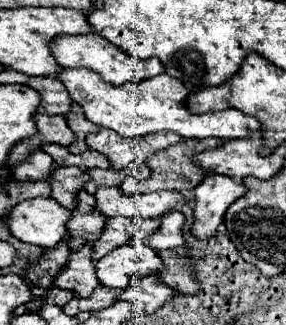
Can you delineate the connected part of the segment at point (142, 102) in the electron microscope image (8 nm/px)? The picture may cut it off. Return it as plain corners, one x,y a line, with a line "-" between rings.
63,67
55,77
65,85
69,97
81,105
83,115
89,117
89,121
93,121
99,127
109,127
121,137
143,137
145,133
173,131
183,139
205,139
205,137
239,139
247,137
247,133
259,131
259,121
255,117
245,117
245,113
239,113
235,109
203,115
189,113
189,109
185,107
189,91
183,87
181,81
169,77
167,73
143,81
129,81
119,87
109,85
95,71
85,67
75,69

